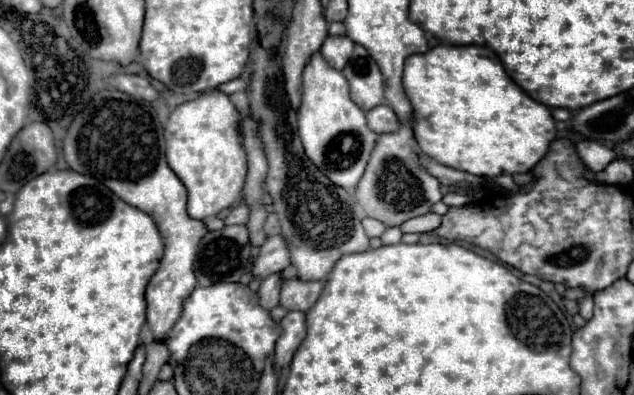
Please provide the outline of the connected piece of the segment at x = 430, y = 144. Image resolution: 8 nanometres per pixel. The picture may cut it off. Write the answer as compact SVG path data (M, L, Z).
M438 44L426 54L414 54L404 66L404 90L414 106L414 134L420 150L436 162L476 176L530 172L556 140L556 122L548 106L532 100L506 72L488 46Z

